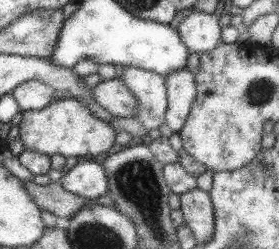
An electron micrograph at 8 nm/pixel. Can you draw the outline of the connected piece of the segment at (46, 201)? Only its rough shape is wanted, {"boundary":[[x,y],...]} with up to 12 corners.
{"boundary":[[23,181],[32,202],[63,223],[95,200],[66,192],[59,182]]}

